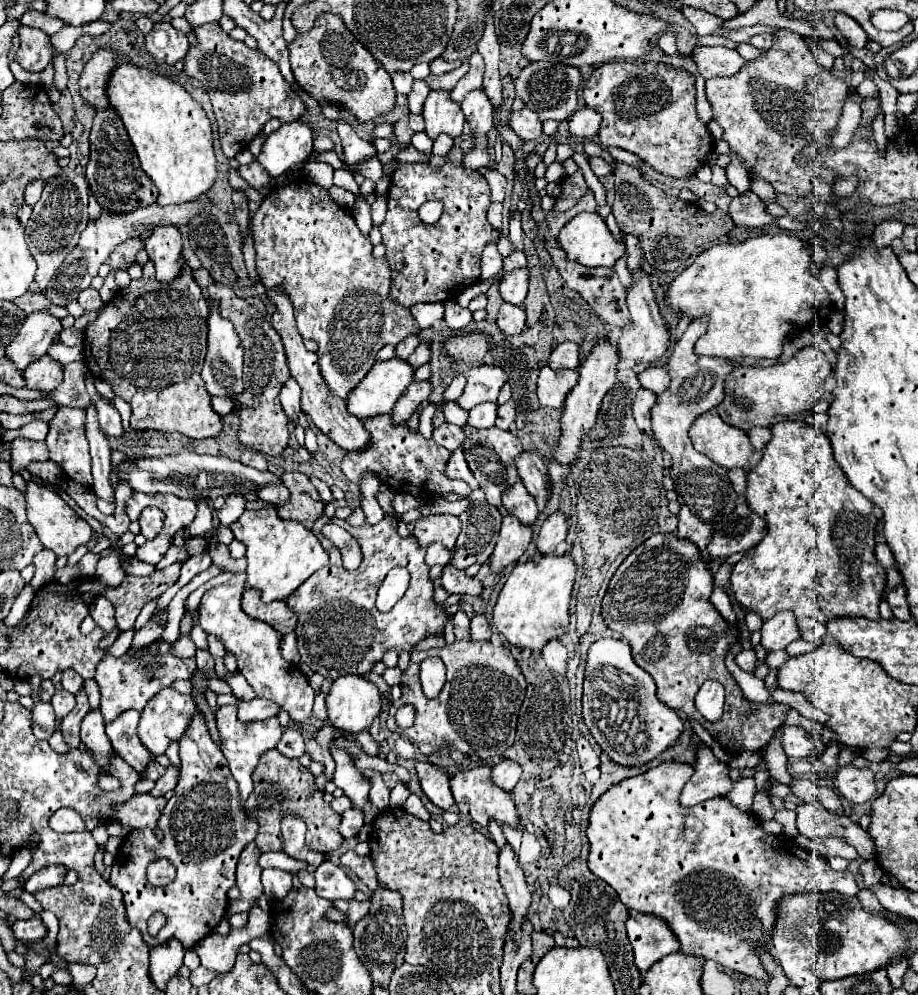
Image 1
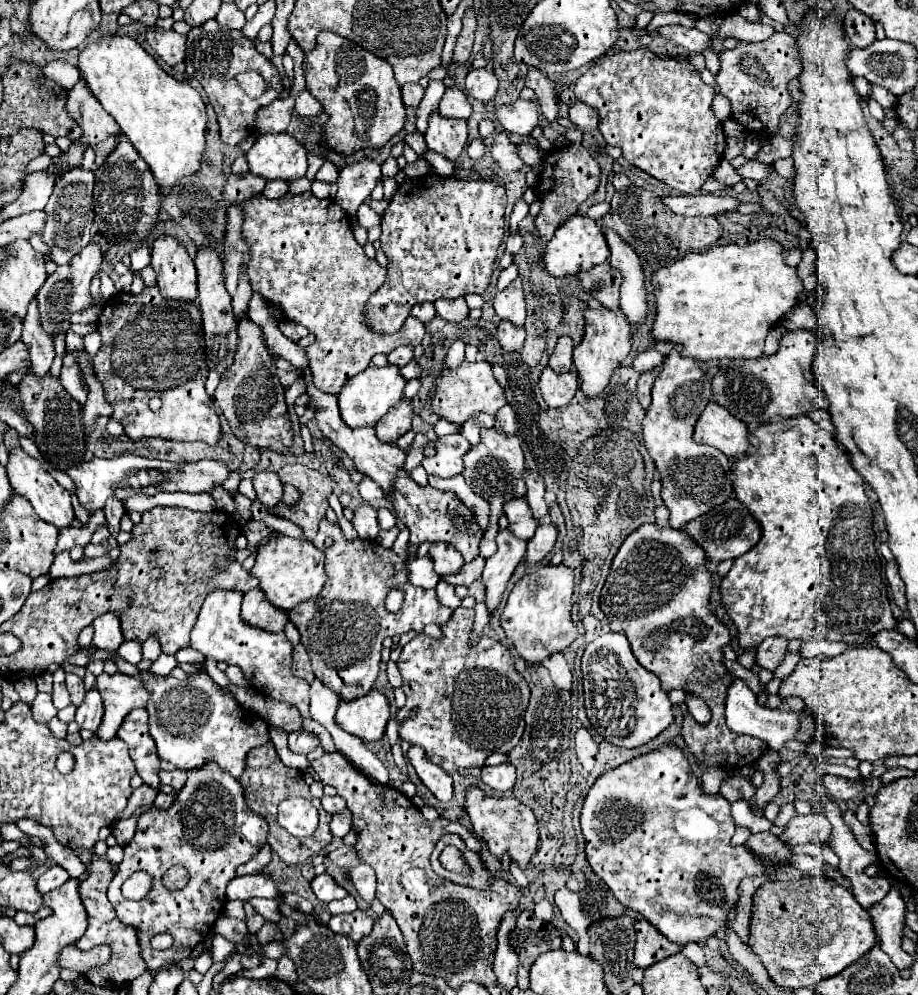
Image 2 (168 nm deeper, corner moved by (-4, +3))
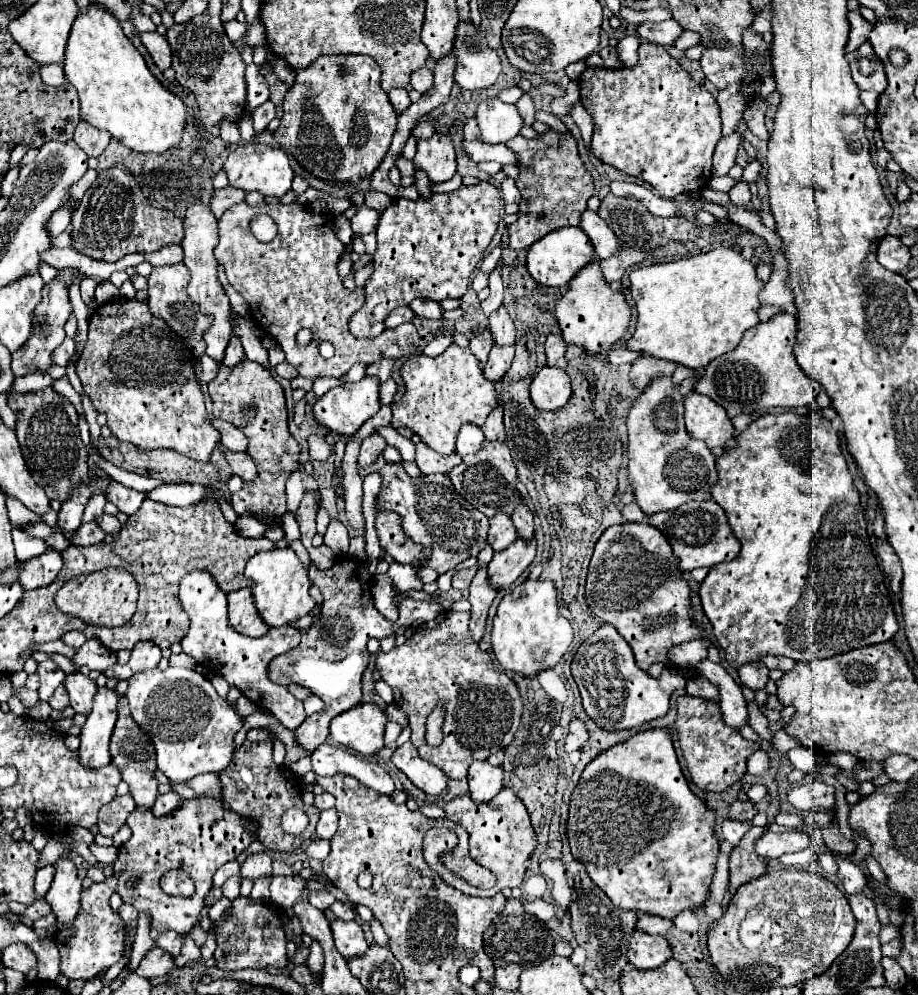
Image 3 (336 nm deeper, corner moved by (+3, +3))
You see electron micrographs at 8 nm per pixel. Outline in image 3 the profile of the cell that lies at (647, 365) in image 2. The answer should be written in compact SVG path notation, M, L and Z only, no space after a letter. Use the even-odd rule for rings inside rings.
M613 349L613 351L609 353L609 361L611 361L613 365L635 363L639 357L641 357L641 353L635 353L635 351L629 351L629 349Z

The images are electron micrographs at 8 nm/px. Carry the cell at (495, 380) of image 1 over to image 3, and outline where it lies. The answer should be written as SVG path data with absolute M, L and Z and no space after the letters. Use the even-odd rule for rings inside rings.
M451 345L437 357L413 355L401 367L401 377L405 381L405 397L393 407L391 427L407 427L421 435L431 449L439 453L451 453L455 449L455 437L463 423L483 425L487 415L497 407L497 393L489 379L483 377L483 369L469 349Z

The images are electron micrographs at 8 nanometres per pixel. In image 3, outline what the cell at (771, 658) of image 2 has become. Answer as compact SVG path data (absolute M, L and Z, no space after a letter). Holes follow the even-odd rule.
M755 661L755 663L745 663L739 667L739 679L751 687L753 691L755 689L763 689L767 679L769 679L769 669L761 663L761 661Z

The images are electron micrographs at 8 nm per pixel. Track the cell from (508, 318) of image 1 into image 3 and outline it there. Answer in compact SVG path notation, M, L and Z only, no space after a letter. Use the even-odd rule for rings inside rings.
M493 343L493 349L489 353L489 361L483 369L485 377L493 379L493 381L501 379L511 365L513 353L515 353L515 345L497 345L497 343Z

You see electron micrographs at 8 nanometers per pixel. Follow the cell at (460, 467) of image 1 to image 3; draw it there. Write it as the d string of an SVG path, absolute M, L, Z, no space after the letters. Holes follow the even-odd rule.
M417 443L415 463L417 463L417 467L421 469L423 475L449 473L455 465L461 463L461 455L457 455L457 451L453 451L449 455L441 455L441 453L433 451L427 443Z

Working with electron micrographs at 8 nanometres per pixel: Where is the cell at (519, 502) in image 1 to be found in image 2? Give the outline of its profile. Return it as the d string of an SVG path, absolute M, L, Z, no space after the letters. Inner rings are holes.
M512 499L512 501L508 501L504 505L504 513L508 517L508 529L514 535L518 535L518 539L528 541L534 535L534 531L538 527L538 521L534 521L526 499Z

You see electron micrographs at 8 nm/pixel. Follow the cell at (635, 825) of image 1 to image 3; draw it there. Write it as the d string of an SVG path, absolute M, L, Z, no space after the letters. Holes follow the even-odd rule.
M653 729L645 733L637 733L631 737L629 743L619 743L603 755L597 755L583 771L573 795L571 795L571 807L569 807L569 821L567 821L567 837L571 843L571 853L577 861L581 861L589 873L589 877L595 881L599 889L605 891L605 895L613 901L615 907L619 909L629 909L629 911L641 911L649 915L659 915L661 919L675 919L681 911L695 911L705 903L709 897L709 887L711 879L715 873L715 855L719 853L719 839L715 833L715 809L711 809L701 797L697 797L691 789L689 783L683 777L683 771L679 769L679 761L673 749L671 733L667 729Z

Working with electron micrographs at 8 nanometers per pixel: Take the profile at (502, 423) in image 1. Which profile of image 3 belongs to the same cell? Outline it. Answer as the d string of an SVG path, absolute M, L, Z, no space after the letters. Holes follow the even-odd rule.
M497 407L489 413L485 425L481 427L485 433L487 441L503 441L505 439L505 429L503 429L503 409Z

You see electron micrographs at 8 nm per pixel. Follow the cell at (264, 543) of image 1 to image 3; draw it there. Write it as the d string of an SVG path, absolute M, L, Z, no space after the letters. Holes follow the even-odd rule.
M291 547L261 551L253 555L247 561L245 577L253 579L253 587L251 587L253 599L255 599L259 615L269 627L281 627L281 625L293 623L315 607L315 601L309 593L311 581L307 575L307 567L301 563L301 559L295 555Z

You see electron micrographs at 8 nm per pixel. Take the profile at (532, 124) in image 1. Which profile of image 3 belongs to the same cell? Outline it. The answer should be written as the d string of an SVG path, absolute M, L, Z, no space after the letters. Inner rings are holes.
M489 99L479 103L477 123L483 143L505 143L519 135L523 117L515 105L503 103L499 99Z

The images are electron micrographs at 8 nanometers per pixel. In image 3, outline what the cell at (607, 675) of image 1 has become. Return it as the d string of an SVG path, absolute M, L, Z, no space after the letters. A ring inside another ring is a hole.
M601 625L579 645L571 661L571 671L581 691L585 713L605 731L633 729L663 717L669 711L671 693L685 687L685 677L673 669L663 669L661 679L653 679L649 673L641 671L633 659L631 647L613 625Z

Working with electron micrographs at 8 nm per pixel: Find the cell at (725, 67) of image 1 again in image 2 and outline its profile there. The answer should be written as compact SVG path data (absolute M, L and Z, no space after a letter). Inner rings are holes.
M664 25L664 27L658 29L658 33L666 41L676 43L690 53L702 53L706 49L712 49L710 37L706 33L700 33L698 29L688 29L688 27L682 27L682 25Z

